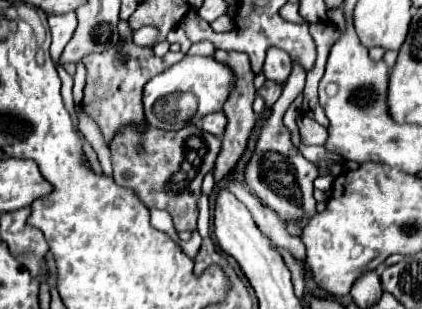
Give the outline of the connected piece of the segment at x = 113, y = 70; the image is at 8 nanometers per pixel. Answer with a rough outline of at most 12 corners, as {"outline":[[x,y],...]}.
{"outline":[[132,42],[82,58],[82,108],[106,142],[144,122],[146,82],[184,58]]}

